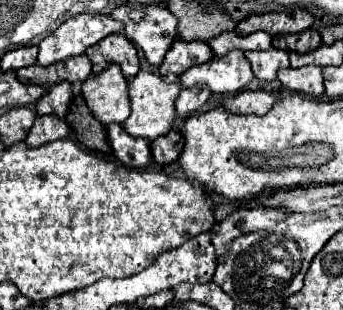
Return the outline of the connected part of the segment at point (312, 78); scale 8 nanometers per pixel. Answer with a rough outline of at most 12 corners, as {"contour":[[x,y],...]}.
{"contour":[[287,67],[277,79],[291,91],[325,93],[321,67]]}

